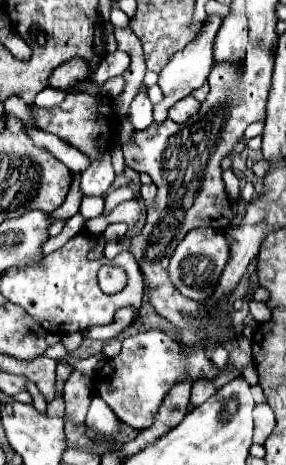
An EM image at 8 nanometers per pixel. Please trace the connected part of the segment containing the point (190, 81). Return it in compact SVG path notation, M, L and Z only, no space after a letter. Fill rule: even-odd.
M208 16L204 26L202 26L202 36L198 36L194 42L190 42L184 50L176 52L172 56L172 60L160 70L158 86L160 86L162 94L164 94L164 98L162 98L162 102L158 102L154 106L154 124L164 124L168 120L168 110L178 100L192 94L196 88L200 88L206 82L206 78L208 78L210 70L212 70L212 64L214 64L214 60L212 60L212 44L214 44L214 36L216 36L220 24L222 24L222 20L218 16Z

